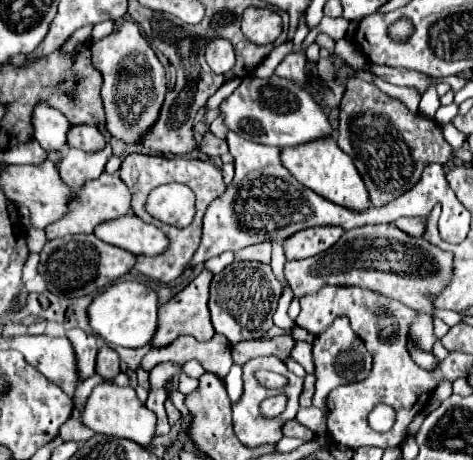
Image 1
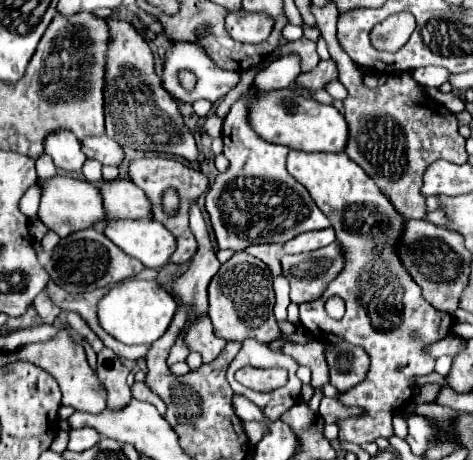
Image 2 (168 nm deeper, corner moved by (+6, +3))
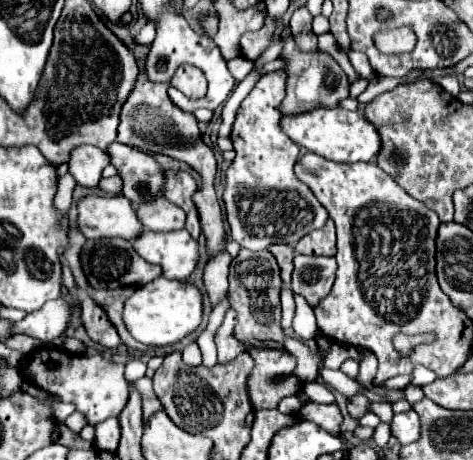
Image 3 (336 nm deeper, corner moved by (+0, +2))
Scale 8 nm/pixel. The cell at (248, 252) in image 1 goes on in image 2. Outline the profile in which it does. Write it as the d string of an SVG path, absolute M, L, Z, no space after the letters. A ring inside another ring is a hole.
M250 245L246 251L250 255L254 255L254 257L258 257L260 261L264 261L270 267L272 275L278 277L282 273L282 267L280 267L280 249L282 249L280 245Z

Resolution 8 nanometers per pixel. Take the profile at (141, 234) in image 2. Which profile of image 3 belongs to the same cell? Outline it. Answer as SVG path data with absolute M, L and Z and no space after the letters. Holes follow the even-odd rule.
M142 230L132 246L146 262L162 266L162 276L174 280L186 280L198 260L198 242L186 230Z

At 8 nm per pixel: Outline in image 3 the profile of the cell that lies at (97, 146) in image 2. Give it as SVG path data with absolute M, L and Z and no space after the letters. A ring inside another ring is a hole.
M112 142L108 146L108 156L110 164L118 170L124 182L122 194L132 202L132 206L142 200L152 200L156 194L160 194L164 172L150 154L126 144Z

